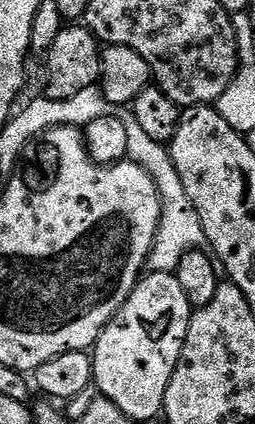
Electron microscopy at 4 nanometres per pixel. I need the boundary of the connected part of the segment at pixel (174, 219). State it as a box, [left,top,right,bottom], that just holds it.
[121,112,206,274]

